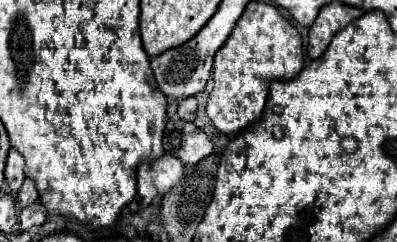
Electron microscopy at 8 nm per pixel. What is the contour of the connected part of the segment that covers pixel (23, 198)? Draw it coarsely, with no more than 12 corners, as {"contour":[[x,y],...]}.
{"contour":[[30,178],[16,196],[18,208],[38,200],[38,190]]}

